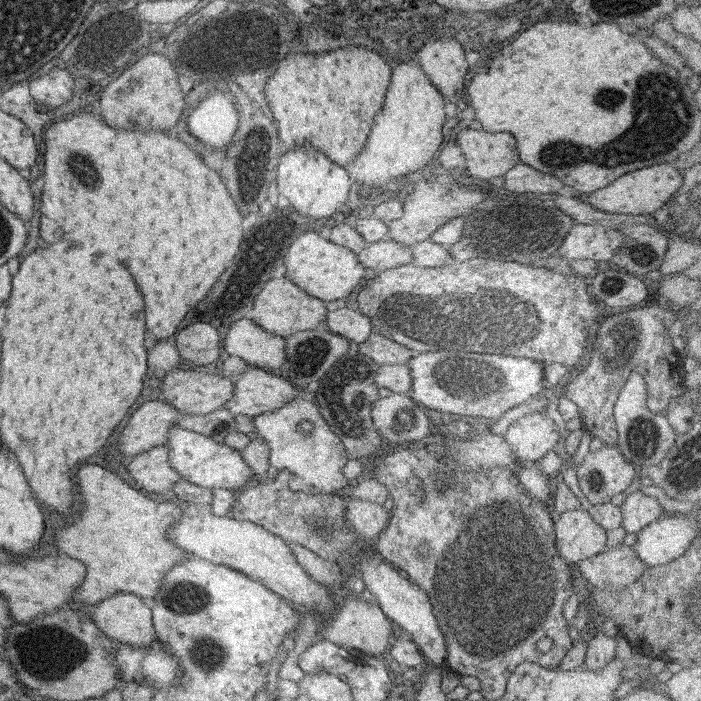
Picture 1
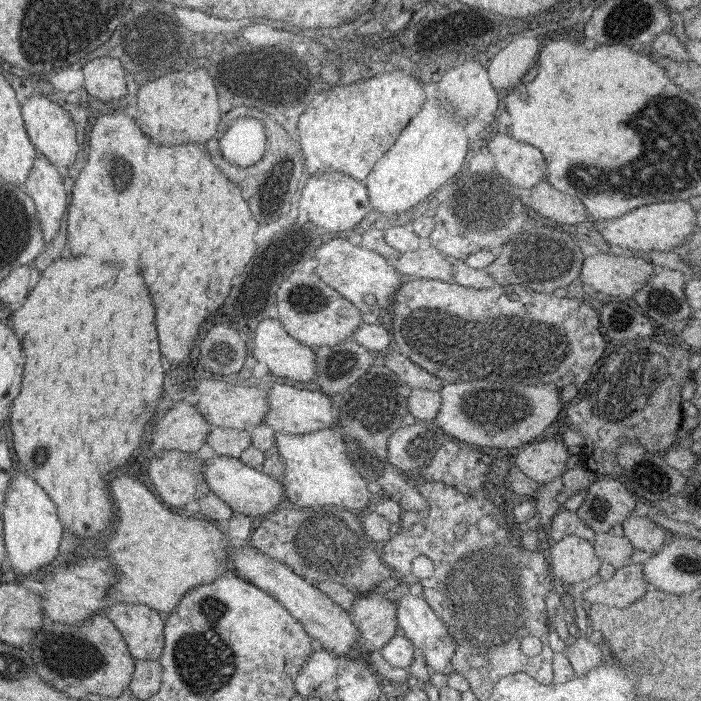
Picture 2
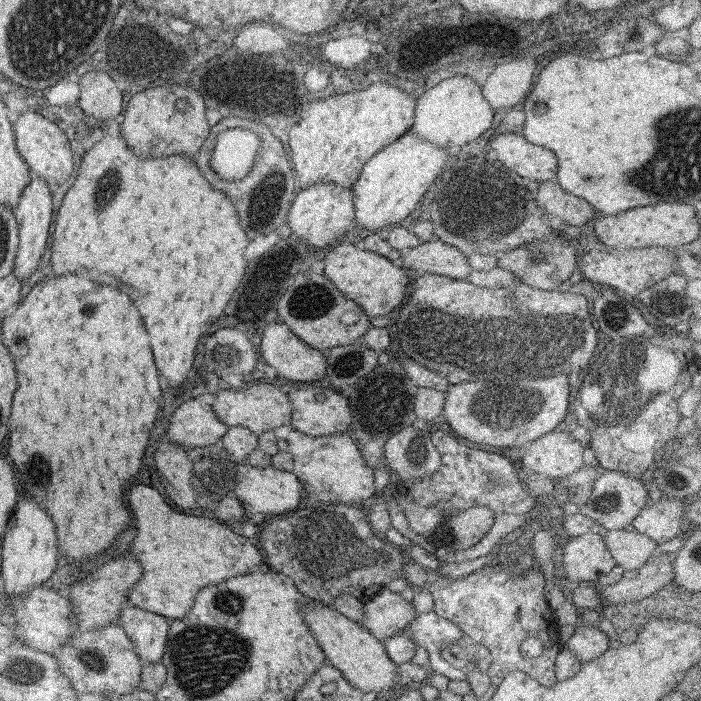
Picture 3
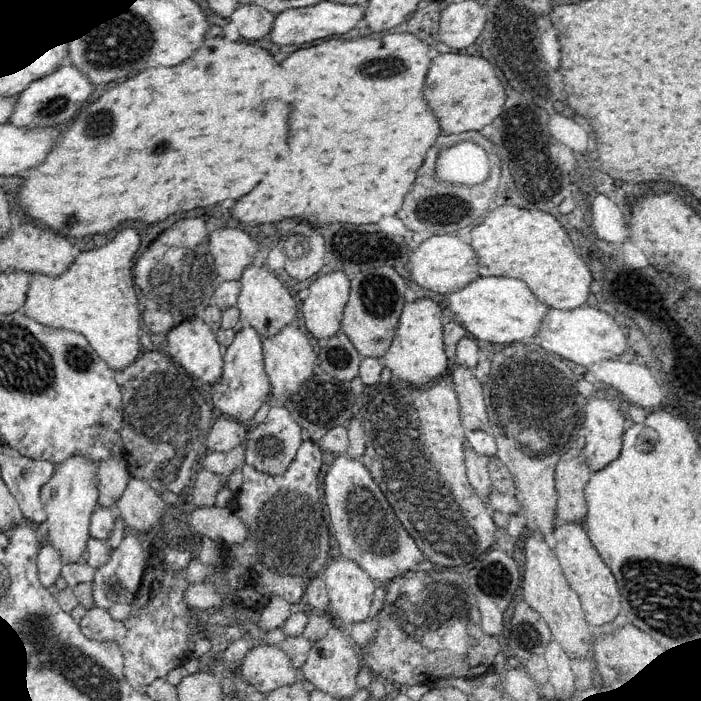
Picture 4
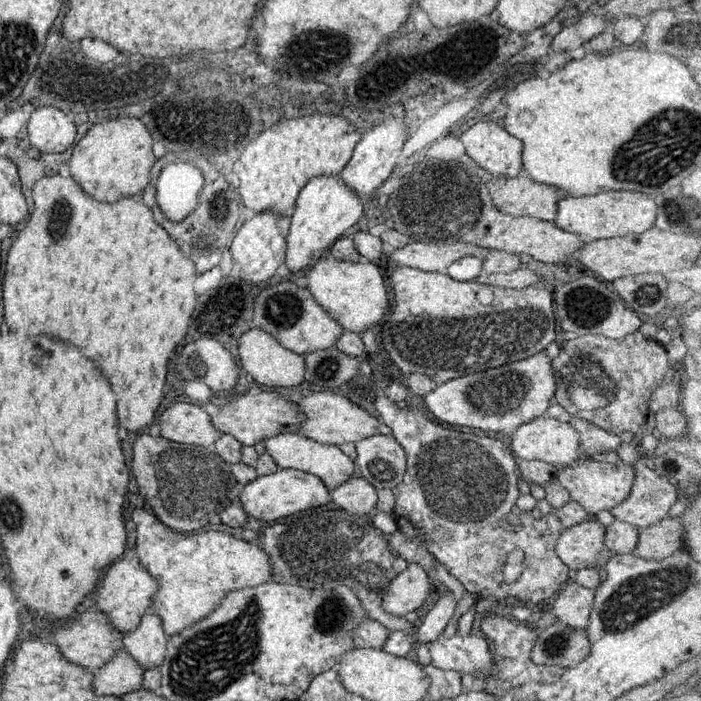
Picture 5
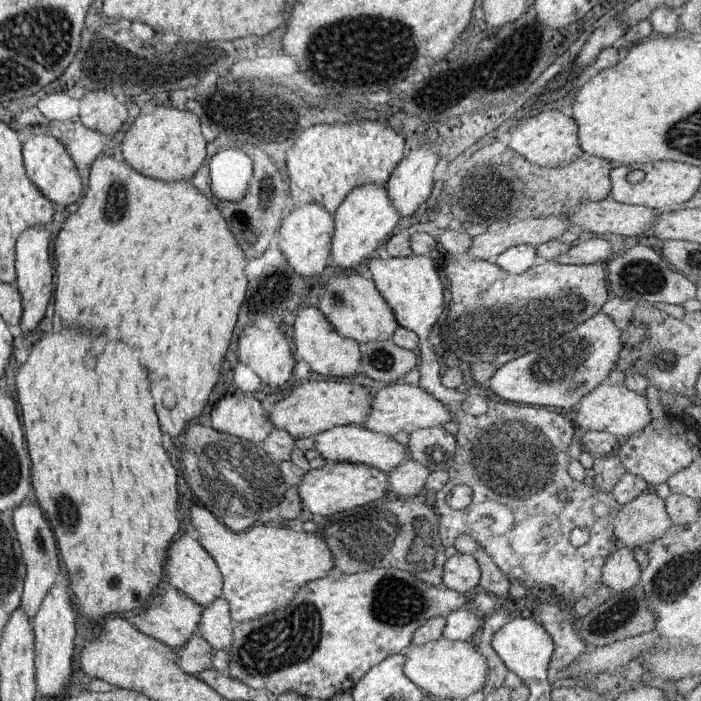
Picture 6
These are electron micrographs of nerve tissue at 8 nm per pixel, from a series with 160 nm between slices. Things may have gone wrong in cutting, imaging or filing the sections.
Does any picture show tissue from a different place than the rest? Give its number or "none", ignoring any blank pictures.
none

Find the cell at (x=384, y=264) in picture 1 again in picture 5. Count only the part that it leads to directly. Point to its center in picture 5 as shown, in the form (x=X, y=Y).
(x=437, y=257)

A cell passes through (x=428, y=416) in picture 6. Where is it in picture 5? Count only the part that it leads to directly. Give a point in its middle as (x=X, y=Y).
(x=328, y=418)

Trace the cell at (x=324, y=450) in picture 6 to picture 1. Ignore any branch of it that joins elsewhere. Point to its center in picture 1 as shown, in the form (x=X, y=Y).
(x=310, y=462)

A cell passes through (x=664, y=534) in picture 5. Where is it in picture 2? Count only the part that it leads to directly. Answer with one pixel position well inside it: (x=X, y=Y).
(x=627, y=585)

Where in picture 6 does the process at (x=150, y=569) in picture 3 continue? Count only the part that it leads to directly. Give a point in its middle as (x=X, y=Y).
(x=260, y=568)

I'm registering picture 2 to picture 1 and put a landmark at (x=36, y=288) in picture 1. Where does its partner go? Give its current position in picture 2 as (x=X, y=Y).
(x=61, y=280)

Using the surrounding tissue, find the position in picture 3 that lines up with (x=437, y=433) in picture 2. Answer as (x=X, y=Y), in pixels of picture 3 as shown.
(x=434, y=433)

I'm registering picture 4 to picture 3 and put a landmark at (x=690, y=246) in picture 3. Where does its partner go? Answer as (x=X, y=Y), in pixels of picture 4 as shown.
(x=586, y=624)

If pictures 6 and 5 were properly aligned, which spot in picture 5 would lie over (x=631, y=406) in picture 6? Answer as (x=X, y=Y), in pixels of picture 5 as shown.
(x=579, y=437)

